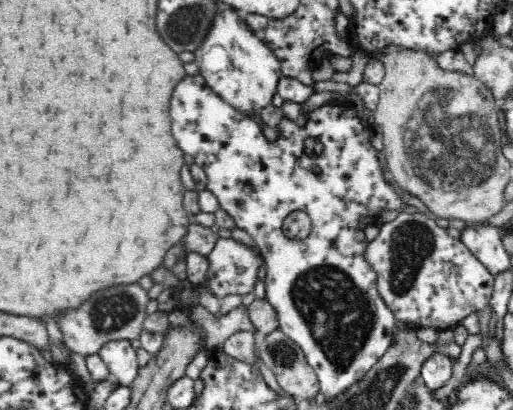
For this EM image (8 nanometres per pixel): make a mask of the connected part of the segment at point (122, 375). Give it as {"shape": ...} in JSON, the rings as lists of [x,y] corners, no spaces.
{"shape":[[[110,340],[102,346],[99,355],[109,368],[112,378],[119,384],[132,387],[141,369],[136,360],[136,349],[131,340]]]}

